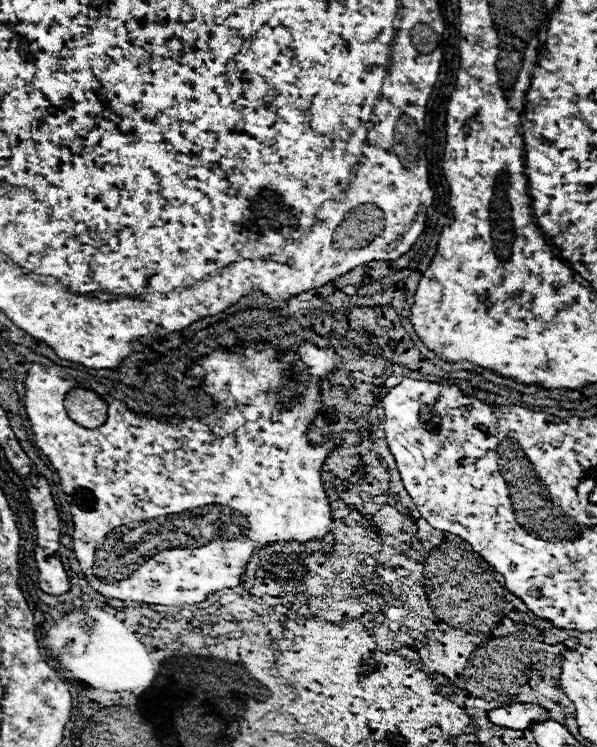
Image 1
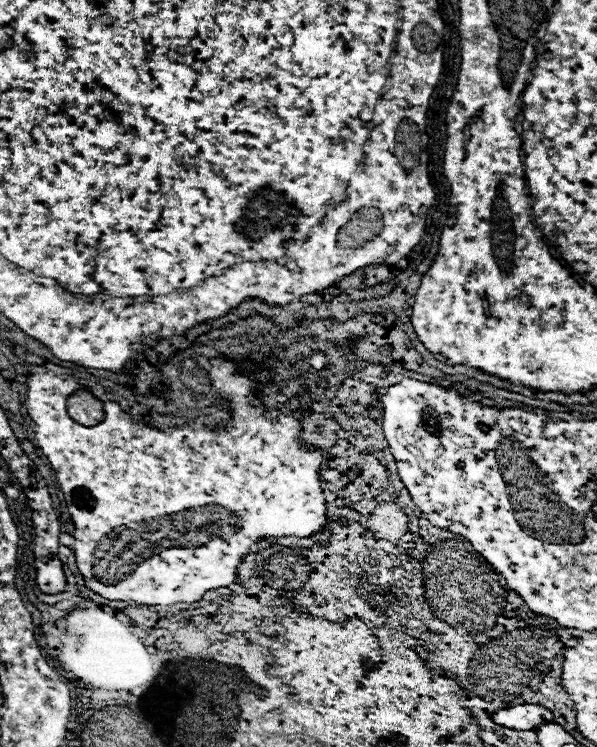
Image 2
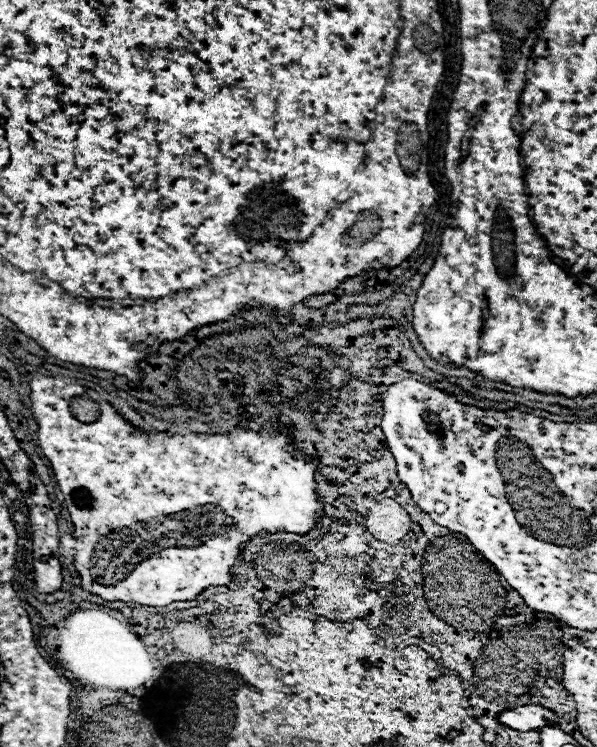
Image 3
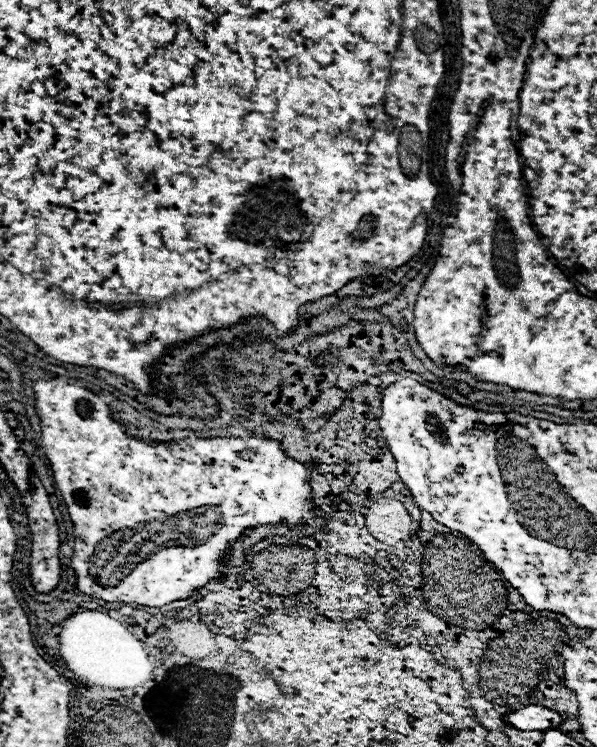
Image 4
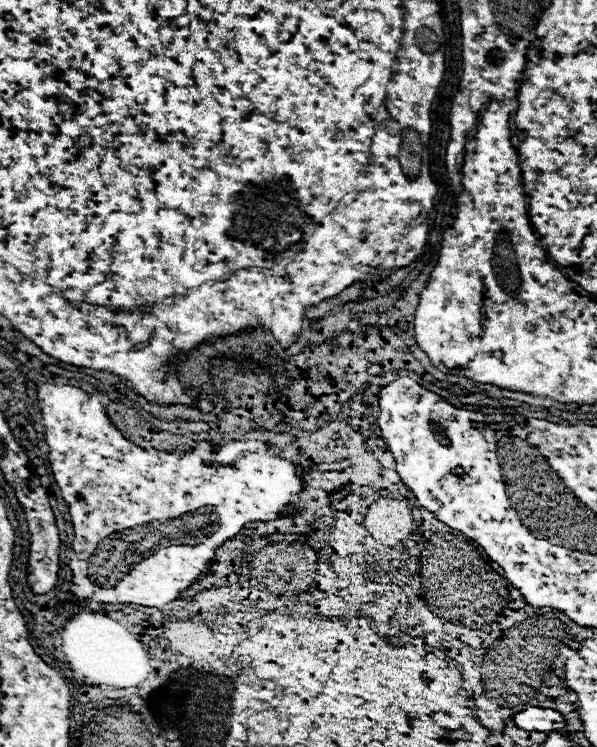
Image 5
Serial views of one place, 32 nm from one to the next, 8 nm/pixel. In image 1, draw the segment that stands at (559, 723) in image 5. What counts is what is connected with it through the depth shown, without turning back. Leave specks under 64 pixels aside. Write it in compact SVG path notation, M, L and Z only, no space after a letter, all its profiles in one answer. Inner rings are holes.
M512 704L506 708L490 710L488 718L498 726L528 730L532 722L544 722L544 718L550 718L550 712L538 704Z

